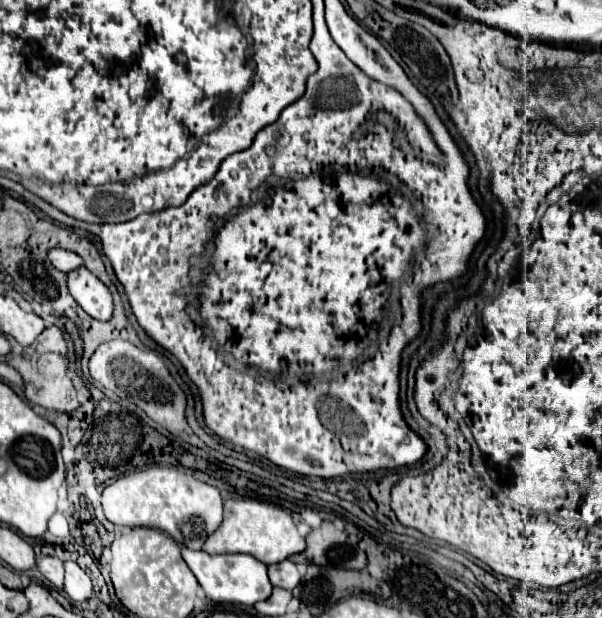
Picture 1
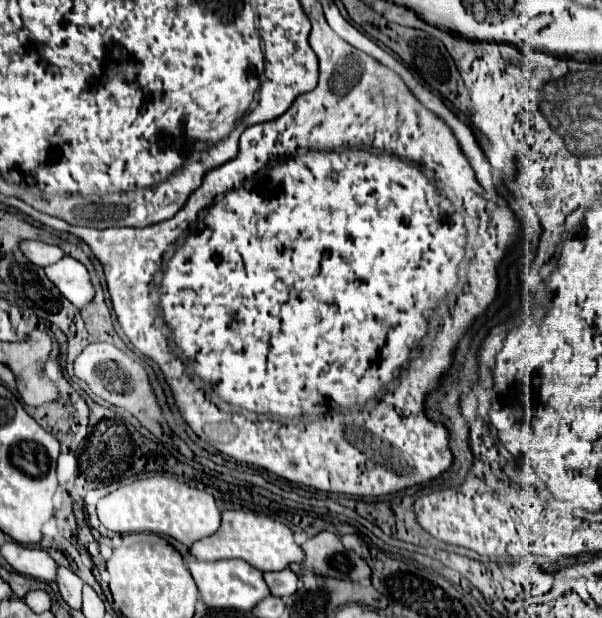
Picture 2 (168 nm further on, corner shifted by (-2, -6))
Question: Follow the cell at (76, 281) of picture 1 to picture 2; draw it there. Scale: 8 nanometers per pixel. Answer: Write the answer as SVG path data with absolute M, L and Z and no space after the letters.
M64 256L60 262L44 270L76 308L86 308L94 300L94 284L88 276L88 270L72 256Z

